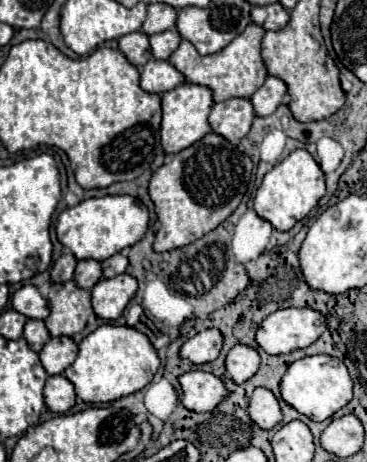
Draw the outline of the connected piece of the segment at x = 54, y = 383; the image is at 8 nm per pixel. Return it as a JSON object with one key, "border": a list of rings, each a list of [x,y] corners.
{"border":[[[62,374],[48,376],[46,386],[44,386],[44,396],[46,396],[48,410],[58,412],[58,414],[68,412],[74,406],[74,402],[76,402],[74,384]]]}

